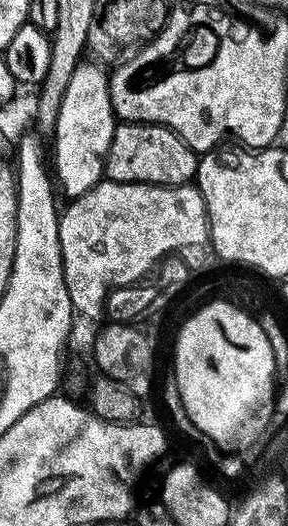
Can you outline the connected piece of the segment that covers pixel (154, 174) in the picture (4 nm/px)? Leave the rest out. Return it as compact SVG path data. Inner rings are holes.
M144 122L117 125L106 159L106 177L117 184L134 186L186 186L199 177L200 155L169 128Z

